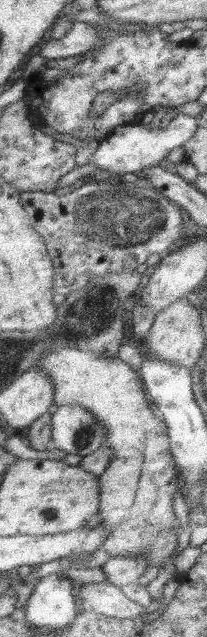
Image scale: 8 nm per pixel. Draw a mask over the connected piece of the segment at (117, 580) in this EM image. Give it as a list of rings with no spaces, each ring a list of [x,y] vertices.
[[[117,555],[110,556],[109,560],[102,566],[102,570],[107,582],[121,588],[125,584],[137,583],[148,564],[150,562],[145,557]]]

